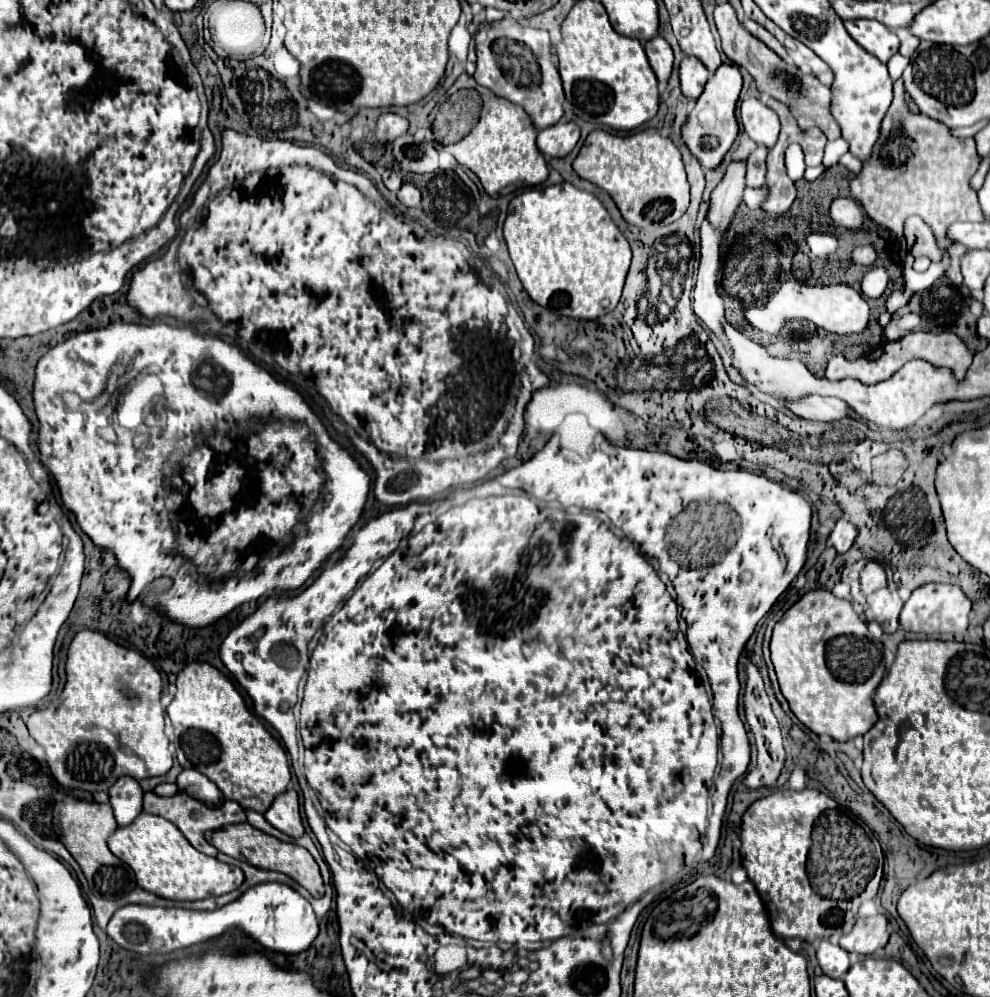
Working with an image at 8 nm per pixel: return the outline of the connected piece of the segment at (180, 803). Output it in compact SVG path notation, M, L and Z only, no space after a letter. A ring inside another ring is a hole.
M182 791L176 793L176 795L172 795L172 797L160 797L160 795L156 795L156 793L146 793L146 795L144 795L144 811L146 811L146 813L156 813L156 815L168 819L170 823L174 823L174 825L182 831L182 835L184 835L198 851L202 851L204 855L210 855L210 857L216 857L216 855L218 855L218 849L214 849L212 845L208 845L208 841L204 839L204 833L206 833L206 831L220 829L220 827L230 825L230 823L242 823L242 821L246 821L246 811L244 811L238 803L234 803L234 801L224 801L224 803L218 805L218 807L208 807L208 805L200 803L198 799L194 799L194 797L186 795L186 793L182 793Z

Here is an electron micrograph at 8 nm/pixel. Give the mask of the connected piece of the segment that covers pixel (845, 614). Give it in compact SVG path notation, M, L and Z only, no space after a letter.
M826 589L808 591L776 623L770 641L770 651L780 691L788 701L792 713L810 731L814 731L816 735L828 735L836 741L848 741L856 735L864 735L874 727L878 715L872 697L886 673L886 665L882 659L882 649L872 641L868 625L852 609L850 601L838 599Z

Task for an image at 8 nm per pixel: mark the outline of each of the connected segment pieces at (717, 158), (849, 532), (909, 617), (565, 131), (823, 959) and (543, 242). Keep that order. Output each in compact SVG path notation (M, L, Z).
M726 63L720 65L716 69L714 77L706 83L704 93L698 97L698 101L696 101L688 121L686 121L686 127L682 129L684 143L688 145L688 149L698 157L698 161L706 169L714 169L722 161L726 151L732 147L734 139L737 138L738 123L736 115L734 115L734 109L736 109L740 91L742 91L740 69L734 67L734 65L726 65Z
M840 519L840 521L836 523L836 527L832 529L828 543L830 543L838 553L846 553L846 551L854 545L856 537L858 537L856 525L852 525L848 519Z
M926 583L912 591L910 599L904 603L900 613L900 625L908 633L958 633L966 631L968 627L968 613L972 609L972 601L964 595L964 591L956 585L942 585L942 583Z
M556 123L538 133L538 149L546 157L566 157L580 139L580 127L576 123Z
M830 941L820 943L816 957L818 957L818 965L822 967L824 975L834 977L834 979L842 977L850 967L848 953L840 945L832 945Z
M560 183L516 195L510 201L504 239L516 273L534 303L576 319L596 319L618 305L632 251L592 193Z

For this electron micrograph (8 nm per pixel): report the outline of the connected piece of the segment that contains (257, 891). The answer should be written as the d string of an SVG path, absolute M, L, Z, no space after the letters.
M262 883L250 887L240 899L226 903L214 911L194 911L180 907L146 907L146 905L126 905L120 907L108 927L106 933L124 949L152 955L152 953L172 953L178 949L186 949L196 943L204 943L232 929L246 931L256 943L266 949L280 953L300 953L310 947L310 943L318 935L318 919L312 911L312 905L292 887L284 883Z

